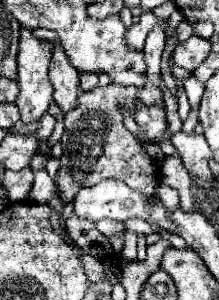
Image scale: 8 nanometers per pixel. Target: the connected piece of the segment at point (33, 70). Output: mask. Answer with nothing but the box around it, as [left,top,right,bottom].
[16,27,54,123]

